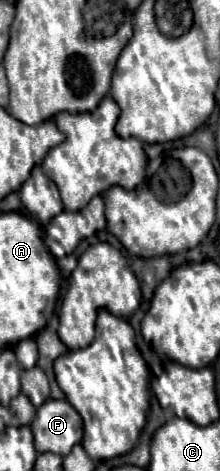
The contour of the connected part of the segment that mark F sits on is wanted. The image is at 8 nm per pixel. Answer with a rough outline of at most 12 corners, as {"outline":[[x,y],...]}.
{"outline":[[46,400],[30,424],[38,452],[70,454],[82,418]]}

